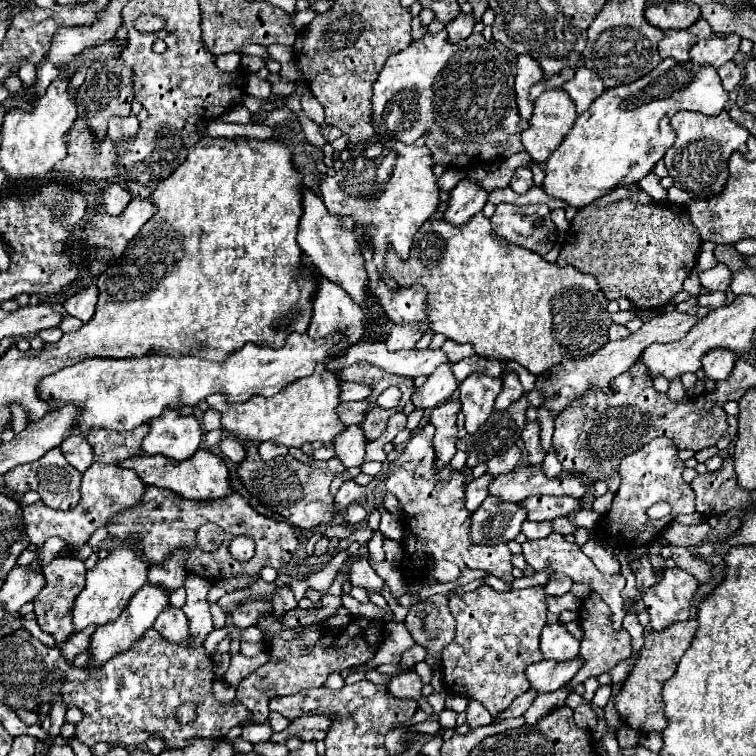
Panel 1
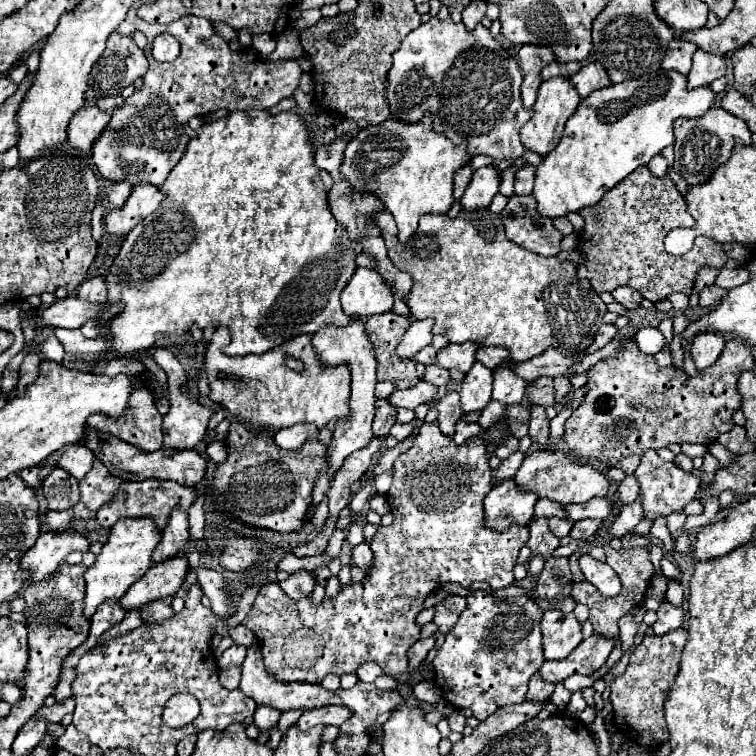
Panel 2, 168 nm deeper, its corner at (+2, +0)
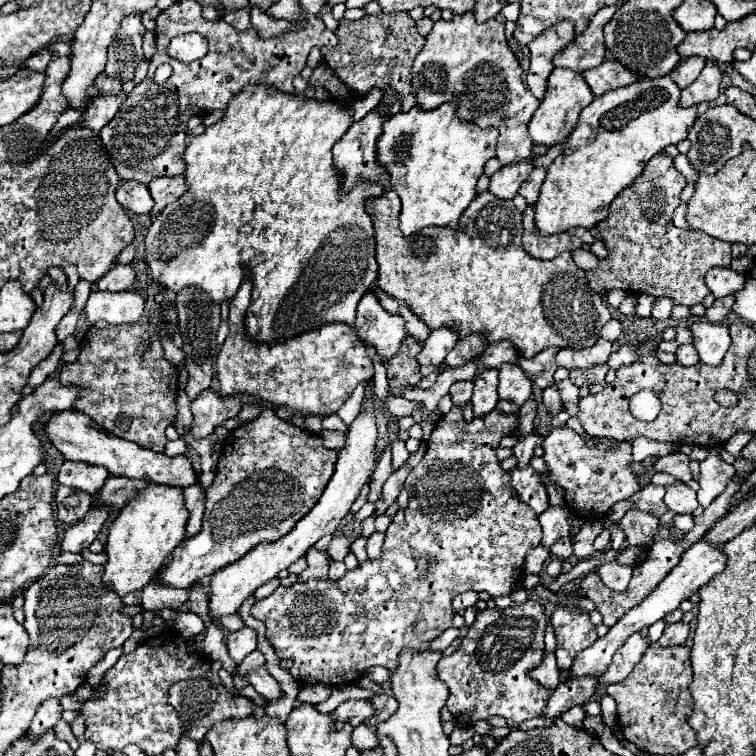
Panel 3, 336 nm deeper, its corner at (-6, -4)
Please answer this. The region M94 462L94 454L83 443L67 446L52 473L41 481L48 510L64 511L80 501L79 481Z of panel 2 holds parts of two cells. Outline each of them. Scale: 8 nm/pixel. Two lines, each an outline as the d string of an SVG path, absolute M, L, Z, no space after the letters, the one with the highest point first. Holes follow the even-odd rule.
M83 443L67 446L66 451L58 459L57 467L68 472L79 482L96 462L94 454Z
M53 467L52 473L41 481L48 510L64 511L80 501L79 482L68 472Z

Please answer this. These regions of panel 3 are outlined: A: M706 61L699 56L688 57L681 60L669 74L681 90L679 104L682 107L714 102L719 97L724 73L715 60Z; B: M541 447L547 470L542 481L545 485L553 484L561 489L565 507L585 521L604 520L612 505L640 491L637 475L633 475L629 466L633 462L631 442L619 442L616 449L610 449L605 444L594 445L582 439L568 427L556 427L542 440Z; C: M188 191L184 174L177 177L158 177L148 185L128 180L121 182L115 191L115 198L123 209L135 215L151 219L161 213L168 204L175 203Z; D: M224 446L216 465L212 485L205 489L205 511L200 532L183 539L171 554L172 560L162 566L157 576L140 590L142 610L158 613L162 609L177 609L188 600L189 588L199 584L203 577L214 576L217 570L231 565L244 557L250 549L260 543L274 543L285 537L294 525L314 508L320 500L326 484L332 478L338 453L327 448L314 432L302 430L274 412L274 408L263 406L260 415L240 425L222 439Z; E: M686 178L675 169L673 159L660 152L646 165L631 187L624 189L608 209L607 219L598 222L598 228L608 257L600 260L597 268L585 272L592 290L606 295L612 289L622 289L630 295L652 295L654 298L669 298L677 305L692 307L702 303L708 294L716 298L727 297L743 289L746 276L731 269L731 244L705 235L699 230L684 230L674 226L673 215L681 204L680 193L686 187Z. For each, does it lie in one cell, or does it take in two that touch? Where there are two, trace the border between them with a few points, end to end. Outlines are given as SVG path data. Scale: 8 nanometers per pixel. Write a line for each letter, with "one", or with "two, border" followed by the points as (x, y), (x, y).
A: two, border (707, 62), (695, 79), (681, 90)
B: one
C: two, border (147, 185), (153, 202), (146, 216)
D: two, border (156, 577), (164, 585), (188, 588)
E: two, border (730, 267), (713, 266), (705, 274), (704, 282), (710, 293)

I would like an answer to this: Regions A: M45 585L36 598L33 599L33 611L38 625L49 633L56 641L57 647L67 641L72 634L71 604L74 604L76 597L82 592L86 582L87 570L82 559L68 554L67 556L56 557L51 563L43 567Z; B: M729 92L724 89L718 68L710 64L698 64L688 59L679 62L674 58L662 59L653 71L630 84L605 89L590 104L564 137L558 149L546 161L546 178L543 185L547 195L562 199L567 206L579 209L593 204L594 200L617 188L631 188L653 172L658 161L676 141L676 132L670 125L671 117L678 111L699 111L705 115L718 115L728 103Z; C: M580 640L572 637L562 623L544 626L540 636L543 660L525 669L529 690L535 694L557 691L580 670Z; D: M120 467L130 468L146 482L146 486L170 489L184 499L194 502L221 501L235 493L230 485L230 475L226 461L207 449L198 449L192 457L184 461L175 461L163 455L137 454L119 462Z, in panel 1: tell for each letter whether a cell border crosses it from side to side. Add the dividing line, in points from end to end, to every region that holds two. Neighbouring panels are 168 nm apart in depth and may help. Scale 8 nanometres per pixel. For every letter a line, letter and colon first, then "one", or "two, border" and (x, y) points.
A: one
B: one
C: two, border (578, 658), (576, 657), (569, 661), (543, 660)
D: one

